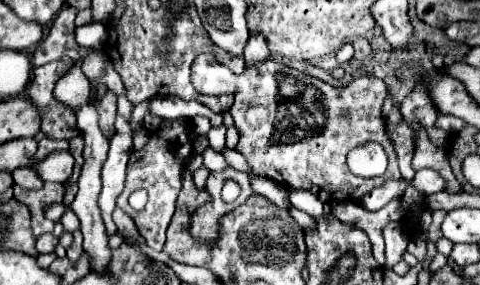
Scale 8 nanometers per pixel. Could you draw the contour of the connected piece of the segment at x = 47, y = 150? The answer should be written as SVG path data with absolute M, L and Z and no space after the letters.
M42 138L38 142L38 150L32 158L32 164L34 162L42 162L42 158L46 158L48 154L52 154L54 150L68 150L68 142L66 140L50 140L50 138Z

